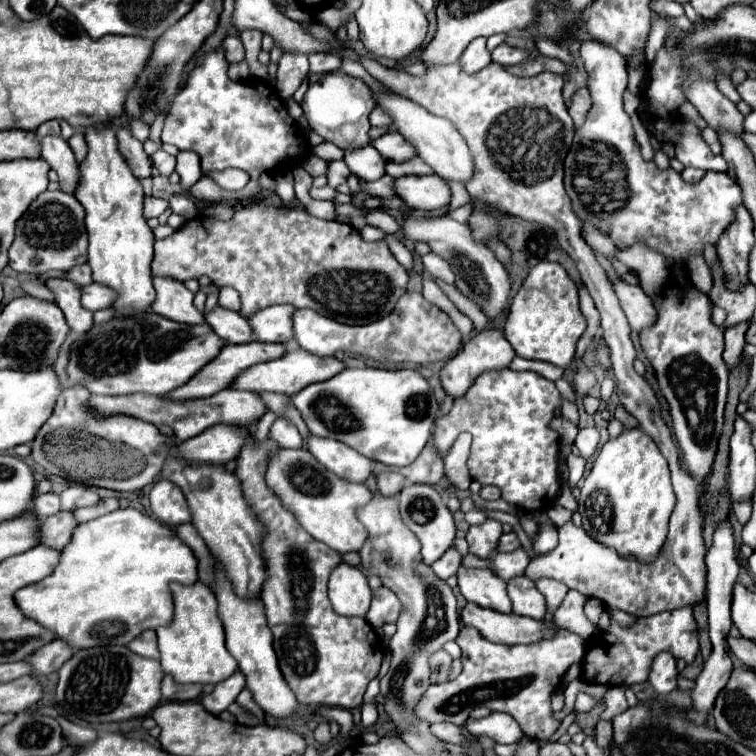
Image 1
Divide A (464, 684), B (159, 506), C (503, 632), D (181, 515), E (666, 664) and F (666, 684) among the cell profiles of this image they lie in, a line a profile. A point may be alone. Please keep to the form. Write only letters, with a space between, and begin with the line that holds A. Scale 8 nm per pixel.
A
B D
C
E F

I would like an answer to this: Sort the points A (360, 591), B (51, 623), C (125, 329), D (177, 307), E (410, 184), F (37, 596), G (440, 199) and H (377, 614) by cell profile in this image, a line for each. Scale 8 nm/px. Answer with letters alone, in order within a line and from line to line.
A
B F
C
D
E G
H

